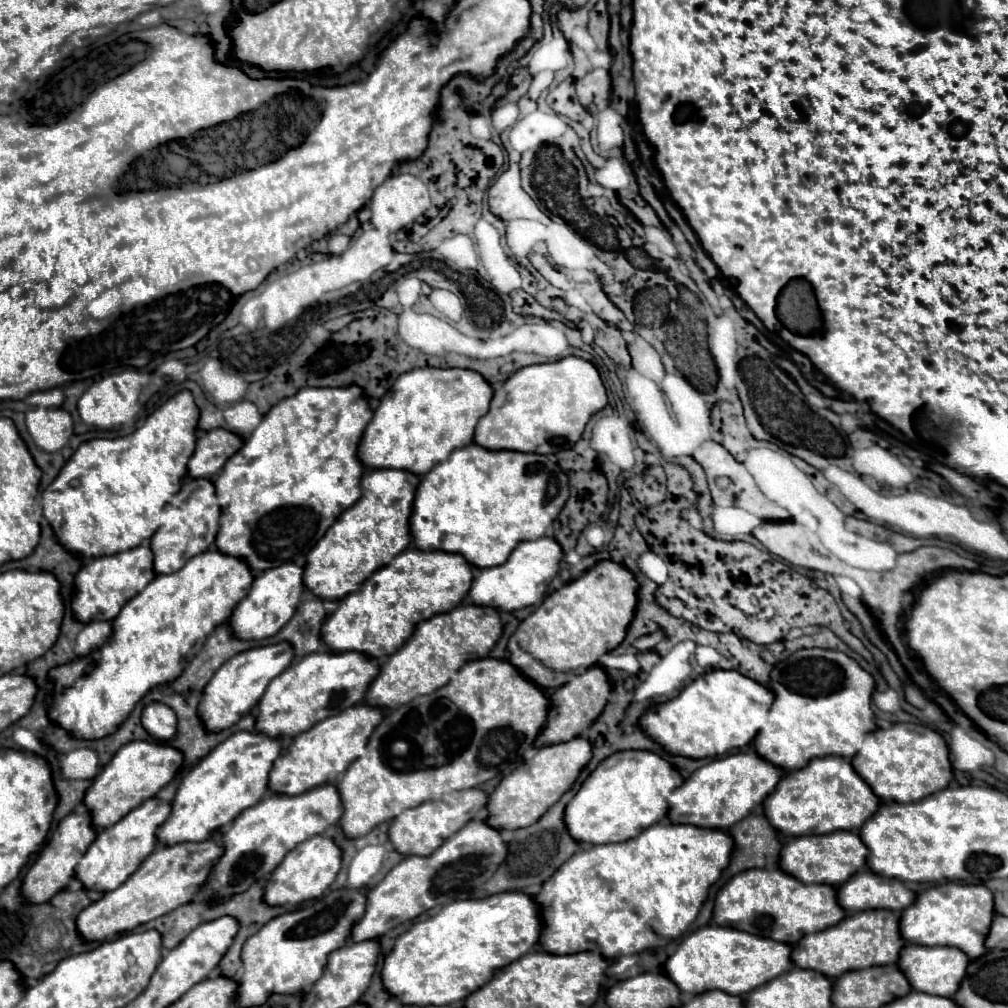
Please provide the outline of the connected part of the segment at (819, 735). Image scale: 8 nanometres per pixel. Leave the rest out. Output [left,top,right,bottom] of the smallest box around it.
[751,648,877,770]

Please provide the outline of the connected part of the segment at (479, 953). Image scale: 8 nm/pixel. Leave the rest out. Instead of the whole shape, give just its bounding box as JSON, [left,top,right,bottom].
[383,890,543,1004]

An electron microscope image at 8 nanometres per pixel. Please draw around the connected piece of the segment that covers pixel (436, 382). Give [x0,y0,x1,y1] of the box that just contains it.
[359,368,493,476]

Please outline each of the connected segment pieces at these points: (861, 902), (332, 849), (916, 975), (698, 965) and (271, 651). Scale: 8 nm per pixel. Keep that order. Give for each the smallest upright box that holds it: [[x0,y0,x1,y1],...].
[[839,870,913,912],[265,836,341,906],[899,944,969,996],[665,924,793,996],[199,644,293,732]]

